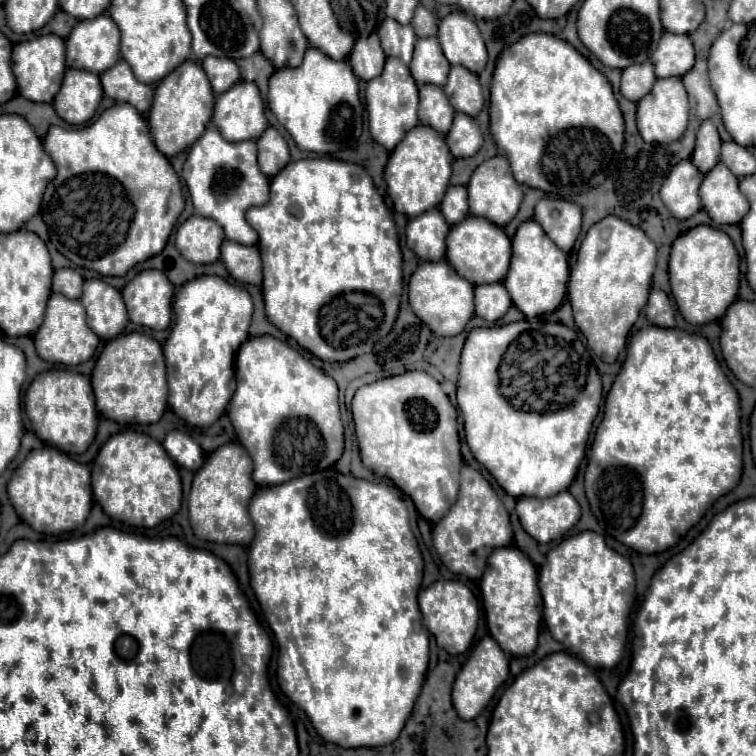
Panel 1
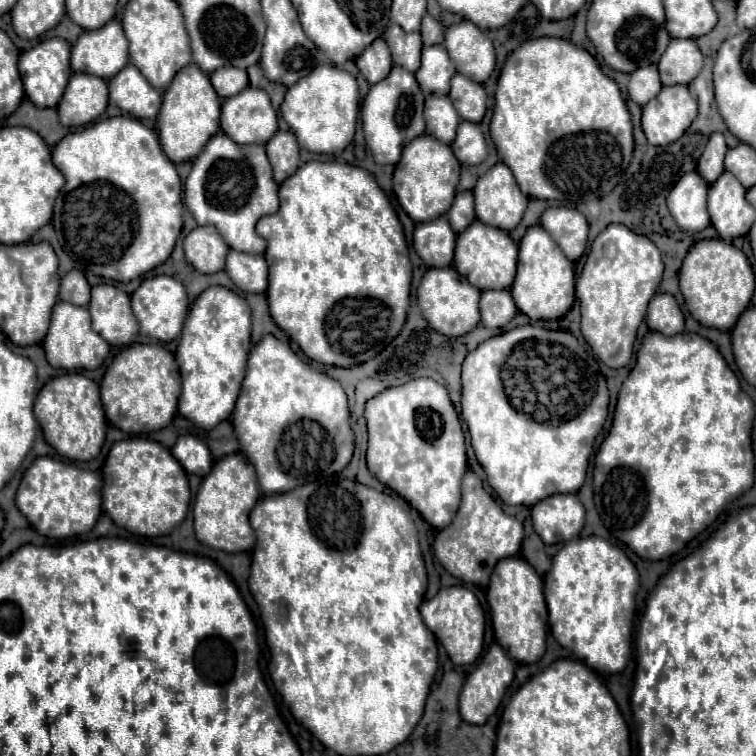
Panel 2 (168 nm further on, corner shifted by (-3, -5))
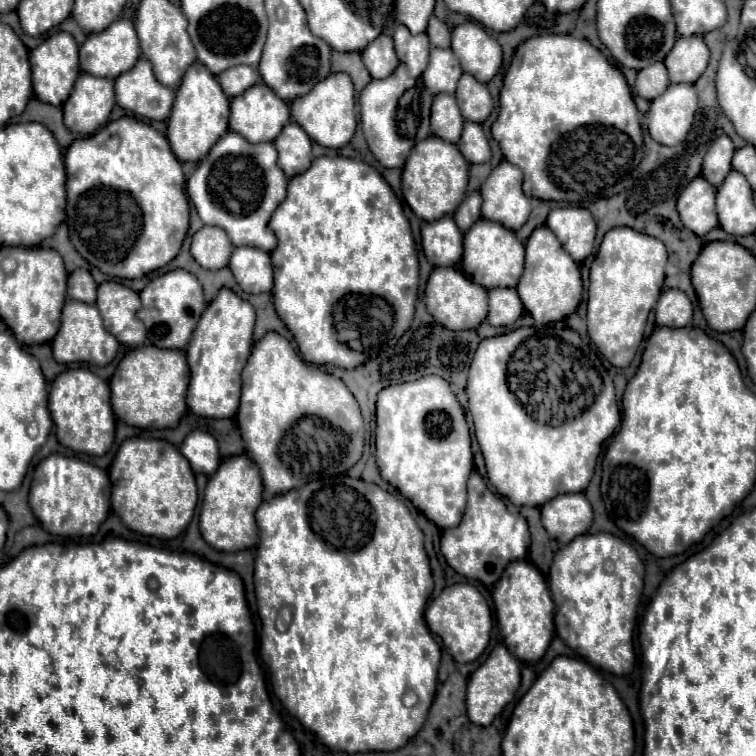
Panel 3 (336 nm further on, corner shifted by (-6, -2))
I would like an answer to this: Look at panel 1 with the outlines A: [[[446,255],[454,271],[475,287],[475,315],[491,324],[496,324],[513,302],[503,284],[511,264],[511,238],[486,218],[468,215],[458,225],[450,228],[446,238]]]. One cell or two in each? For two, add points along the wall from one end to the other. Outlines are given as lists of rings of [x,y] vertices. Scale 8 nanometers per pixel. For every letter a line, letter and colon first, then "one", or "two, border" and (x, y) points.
A: two, border (502, 283), (495, 281), (474, 286)

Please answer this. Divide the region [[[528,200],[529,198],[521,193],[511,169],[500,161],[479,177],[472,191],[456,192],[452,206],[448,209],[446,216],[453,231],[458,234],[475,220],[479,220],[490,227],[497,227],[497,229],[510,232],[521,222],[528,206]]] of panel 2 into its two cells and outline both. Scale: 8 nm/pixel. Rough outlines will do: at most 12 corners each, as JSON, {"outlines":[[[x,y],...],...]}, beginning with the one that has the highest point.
{"outlines":[[[502,161],[479,177],[476,220],[506,232],[529,198]],[[472,191],[456,192],[446,216],[460,234],[476,220]]]}

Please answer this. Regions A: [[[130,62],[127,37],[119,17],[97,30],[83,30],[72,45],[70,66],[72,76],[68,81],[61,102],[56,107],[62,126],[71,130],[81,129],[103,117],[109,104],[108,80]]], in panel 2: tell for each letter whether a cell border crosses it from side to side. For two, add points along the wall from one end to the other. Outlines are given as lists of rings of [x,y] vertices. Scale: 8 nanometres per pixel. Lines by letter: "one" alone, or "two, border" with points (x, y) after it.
A: two, border (72, 72), (88, 72), (107, 80)

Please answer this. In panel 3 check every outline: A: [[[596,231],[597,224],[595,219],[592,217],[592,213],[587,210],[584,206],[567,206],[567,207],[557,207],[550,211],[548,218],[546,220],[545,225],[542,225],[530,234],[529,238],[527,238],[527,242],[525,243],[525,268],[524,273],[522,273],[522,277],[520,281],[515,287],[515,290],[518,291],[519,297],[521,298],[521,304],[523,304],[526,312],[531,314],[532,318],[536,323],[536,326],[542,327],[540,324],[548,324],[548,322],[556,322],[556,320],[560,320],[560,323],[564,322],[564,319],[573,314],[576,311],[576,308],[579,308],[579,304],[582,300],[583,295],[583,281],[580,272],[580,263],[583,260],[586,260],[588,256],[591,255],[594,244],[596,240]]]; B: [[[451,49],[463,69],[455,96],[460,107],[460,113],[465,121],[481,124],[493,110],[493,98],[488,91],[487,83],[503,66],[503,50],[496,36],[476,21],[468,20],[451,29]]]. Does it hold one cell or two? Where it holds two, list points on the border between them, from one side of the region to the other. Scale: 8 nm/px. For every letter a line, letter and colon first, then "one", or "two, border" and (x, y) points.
A: two, border (545, 224), (560, 242), (563, 249), (579, 263)
B: two, border (463, 73), (467, 72), (480, 82), (486, 84)

